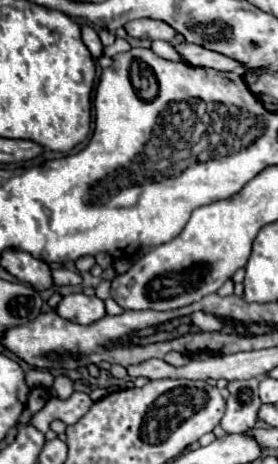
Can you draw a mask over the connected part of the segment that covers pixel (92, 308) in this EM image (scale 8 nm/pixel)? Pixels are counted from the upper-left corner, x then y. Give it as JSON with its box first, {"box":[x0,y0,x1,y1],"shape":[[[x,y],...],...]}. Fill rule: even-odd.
{"box":[57,293,105,325],"shape":[[[83,293],[69,295],[57,305],[57,315],[79,325],[91,325],[105,317],[105,303],[99,297],[89,297]]]}

